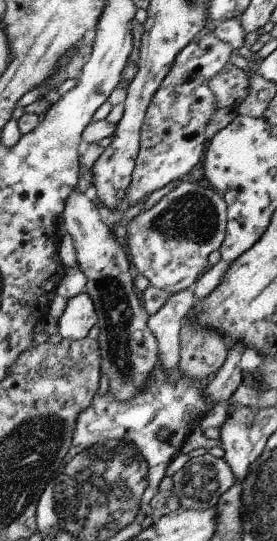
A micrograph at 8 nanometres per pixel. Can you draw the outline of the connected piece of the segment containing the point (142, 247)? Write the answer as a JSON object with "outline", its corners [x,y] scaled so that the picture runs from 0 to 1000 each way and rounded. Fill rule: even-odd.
{"outline":[[[653,335],[542,388],[466,410],[455,462],[498,506],[617,545],[704,523],[755,495],[747,475],[812,440],[819,386],[801,355]]]}

